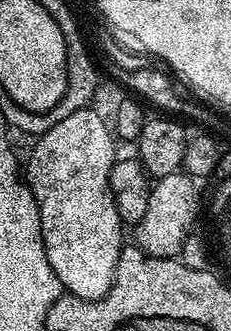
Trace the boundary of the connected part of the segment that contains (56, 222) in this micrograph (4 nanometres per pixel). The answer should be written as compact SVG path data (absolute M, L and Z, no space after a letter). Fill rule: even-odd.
M88 107L75 111L67 119L56 123L55 127L51 127L45 134L38 136L32 142L33 154L30 155L29 161L27 159L27 184L39 207L39 223L47 251L47 263L51 263L51 271L55 271L62 290L68 296L88 301L97 301L103 295L107 295L107 291L113 285L119 255L123 248L123 222L109 186L115 160L115 134L110 122L106 118L104 121L94 109Z

